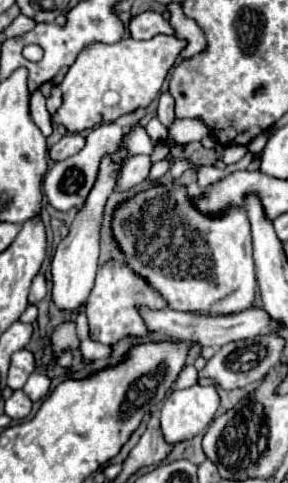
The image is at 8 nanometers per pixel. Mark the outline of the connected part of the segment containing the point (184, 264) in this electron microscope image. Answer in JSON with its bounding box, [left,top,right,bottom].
[111,182,257,314]

